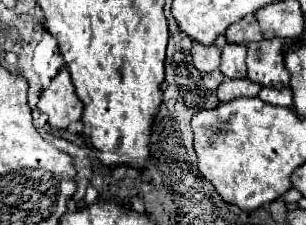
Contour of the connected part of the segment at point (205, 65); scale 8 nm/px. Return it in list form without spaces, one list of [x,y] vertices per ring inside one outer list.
[[[218,37],[210,47],[204,47],[200,43],[192,43],[190,55],[192,55],[192,63],[200,73],[210,73],[214,69],[220,67],[220,55],[222,55],[222,47],[226,45],[226,37]]]

